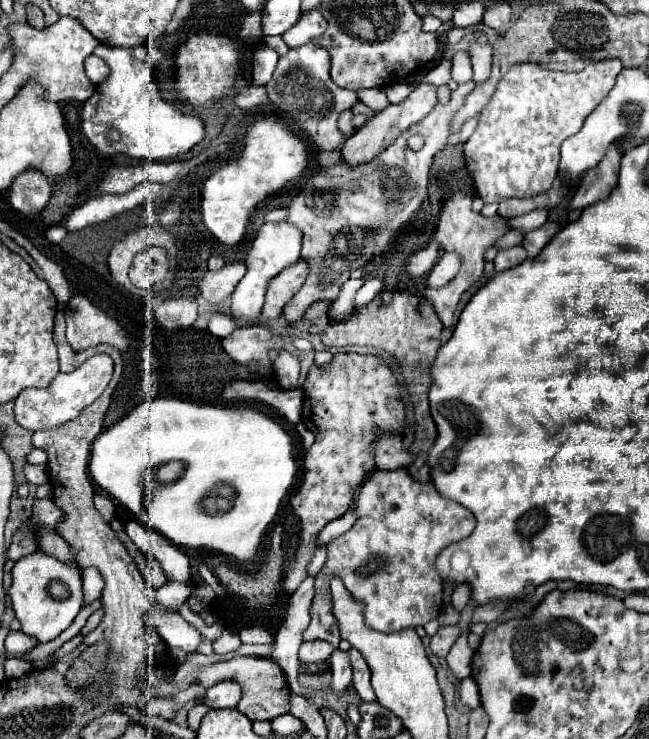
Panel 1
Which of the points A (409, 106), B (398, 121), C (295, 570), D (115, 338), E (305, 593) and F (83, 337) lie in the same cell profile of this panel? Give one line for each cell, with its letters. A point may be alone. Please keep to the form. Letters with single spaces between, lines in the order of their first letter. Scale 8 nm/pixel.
A B
C
D F
E

